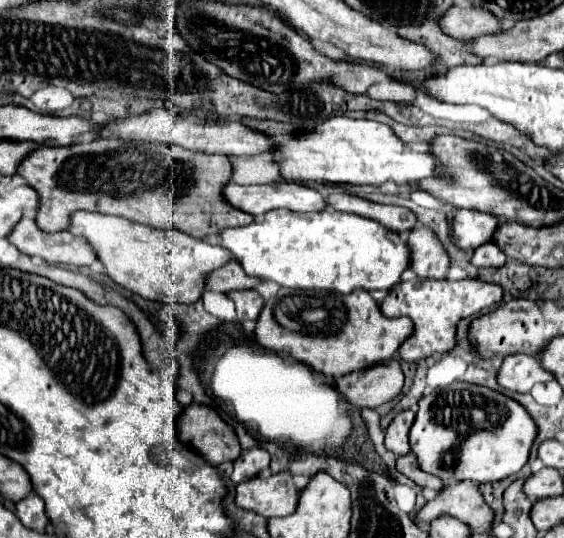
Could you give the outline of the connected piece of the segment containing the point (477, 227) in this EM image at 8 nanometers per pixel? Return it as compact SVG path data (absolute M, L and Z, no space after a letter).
M456 210L450 218L450 238L464 250L476 250L480 244L488 244L494 240L494 232L500 226L500 220L492 214L478 210Z

